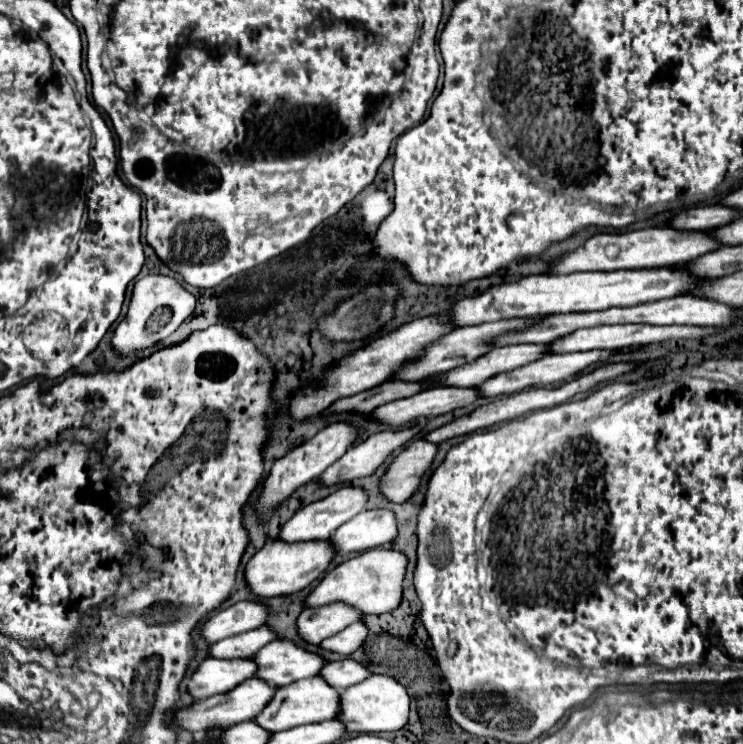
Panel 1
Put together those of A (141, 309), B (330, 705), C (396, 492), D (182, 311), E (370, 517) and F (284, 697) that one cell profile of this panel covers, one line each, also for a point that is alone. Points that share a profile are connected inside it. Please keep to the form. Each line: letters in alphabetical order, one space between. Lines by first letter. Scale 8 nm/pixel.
A D
B F
C
E

